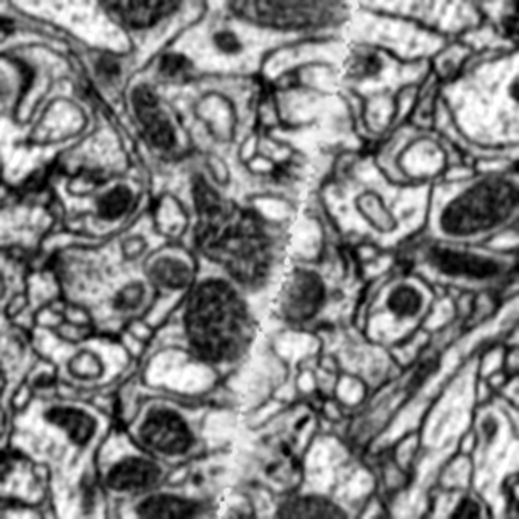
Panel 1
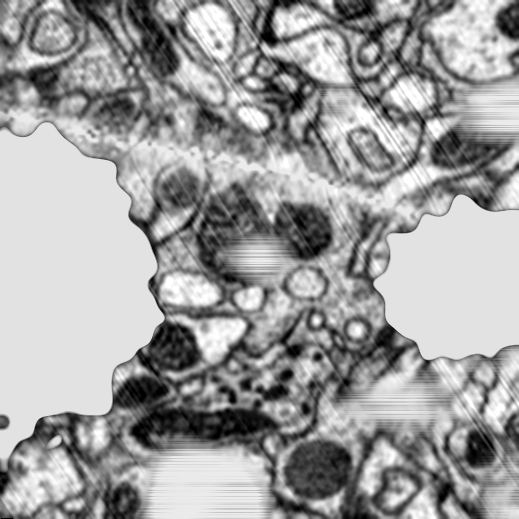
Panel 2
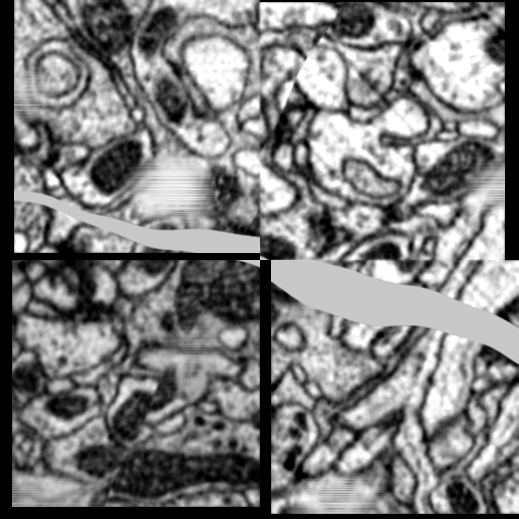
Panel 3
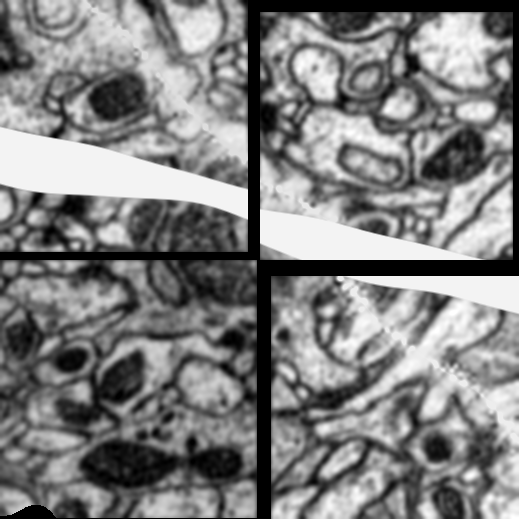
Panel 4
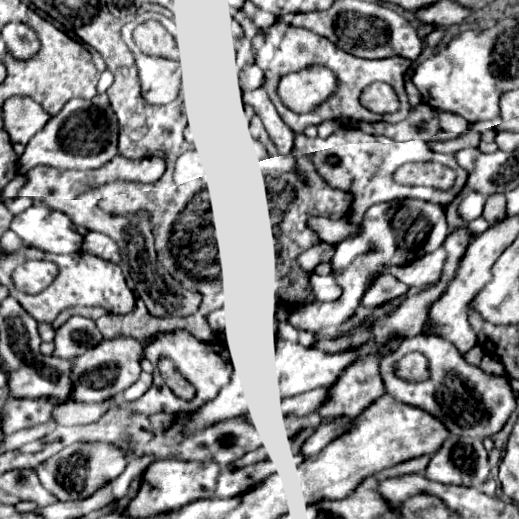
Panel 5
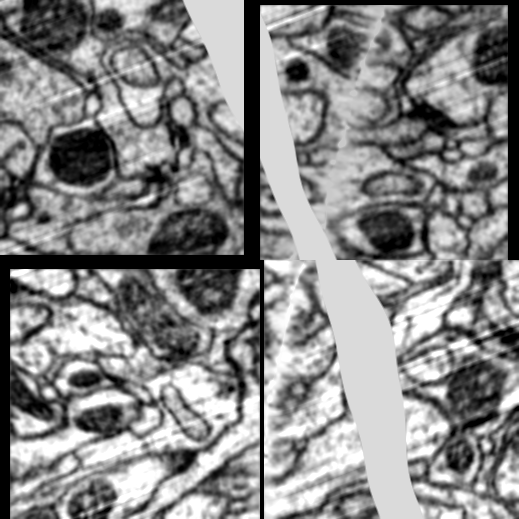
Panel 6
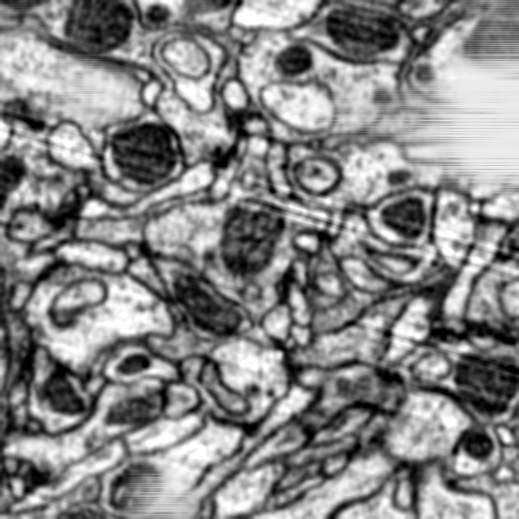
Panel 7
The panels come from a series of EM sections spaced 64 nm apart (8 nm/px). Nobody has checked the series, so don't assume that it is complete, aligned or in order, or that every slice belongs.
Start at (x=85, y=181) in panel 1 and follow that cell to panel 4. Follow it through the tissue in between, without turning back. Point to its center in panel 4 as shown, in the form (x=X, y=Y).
(x=64, y=83)

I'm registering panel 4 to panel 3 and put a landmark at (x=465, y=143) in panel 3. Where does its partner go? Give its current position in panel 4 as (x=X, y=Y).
(x=464, y=130)

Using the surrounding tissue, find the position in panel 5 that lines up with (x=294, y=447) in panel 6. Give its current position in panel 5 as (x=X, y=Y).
(x=319, y=428)

